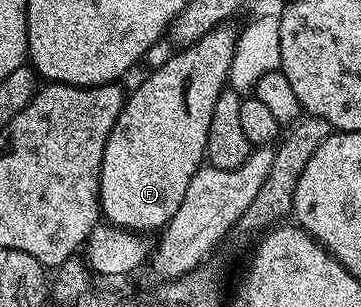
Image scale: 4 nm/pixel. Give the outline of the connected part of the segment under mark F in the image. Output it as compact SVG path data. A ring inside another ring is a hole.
M222 23L195 42L195 44L174 52L162 66L152 70L149 78L134 93L128 94L127 100L109 138L101 160L101 212L108 224L119 229L136 231L149 235L152 229L161 231L165 224L179 211L183 195L187 195L187 183L202 168L206 160L207 131L211 127L211 115L221 90L229 80L231 59L239 36L232 24Z

